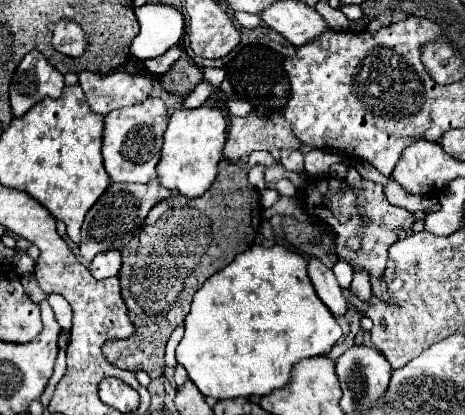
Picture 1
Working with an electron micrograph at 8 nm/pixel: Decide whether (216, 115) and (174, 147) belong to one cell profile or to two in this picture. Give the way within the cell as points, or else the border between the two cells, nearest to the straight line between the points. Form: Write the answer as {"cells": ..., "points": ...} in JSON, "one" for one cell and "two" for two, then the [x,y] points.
{"cells":"one","points":[[192,133]]}

